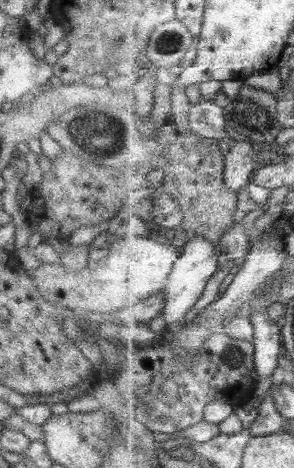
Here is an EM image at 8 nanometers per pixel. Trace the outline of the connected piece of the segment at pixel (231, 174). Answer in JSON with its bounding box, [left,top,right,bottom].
[225,141,261,189]

